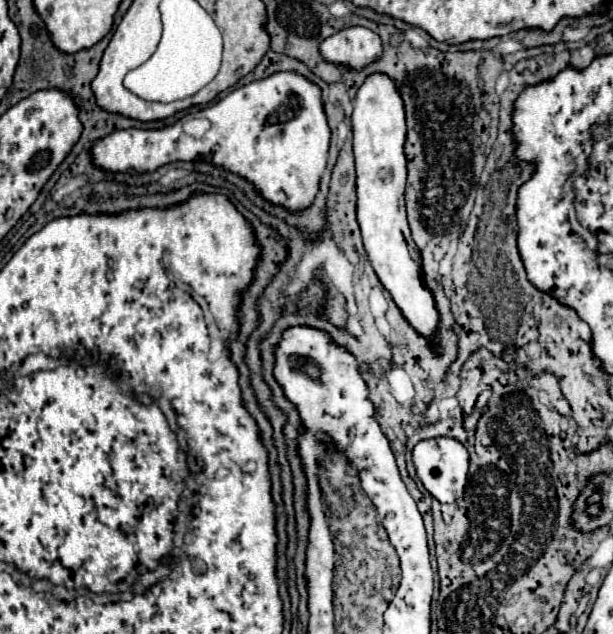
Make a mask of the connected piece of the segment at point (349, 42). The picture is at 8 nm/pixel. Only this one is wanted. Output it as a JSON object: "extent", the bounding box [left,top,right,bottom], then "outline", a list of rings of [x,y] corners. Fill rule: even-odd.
{"extent":[318,27,382,71],"outline":[[[346,27],[322,39],[318,51],[330,65],[362,71],[382,57],[382,39],[366,27]]]}

